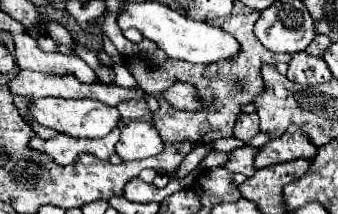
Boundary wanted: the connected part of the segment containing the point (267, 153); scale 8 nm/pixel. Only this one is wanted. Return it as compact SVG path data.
M289 126L289 130L283 136L267 142L261 148L261 152L255 158L255 166L267 168L267 166L291 162L291 160L297 160L297 158L313 160L315 154L317 154L317 148L311 144L311 140L303 132L303 128Z

